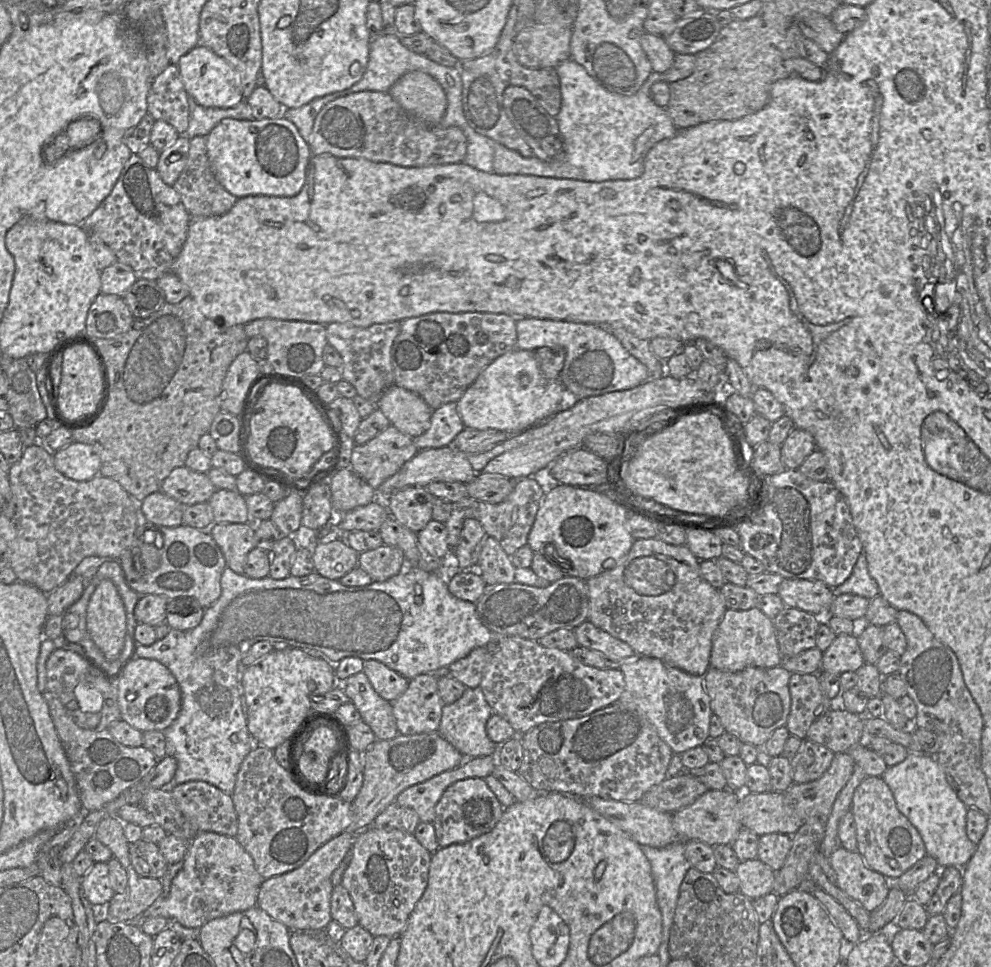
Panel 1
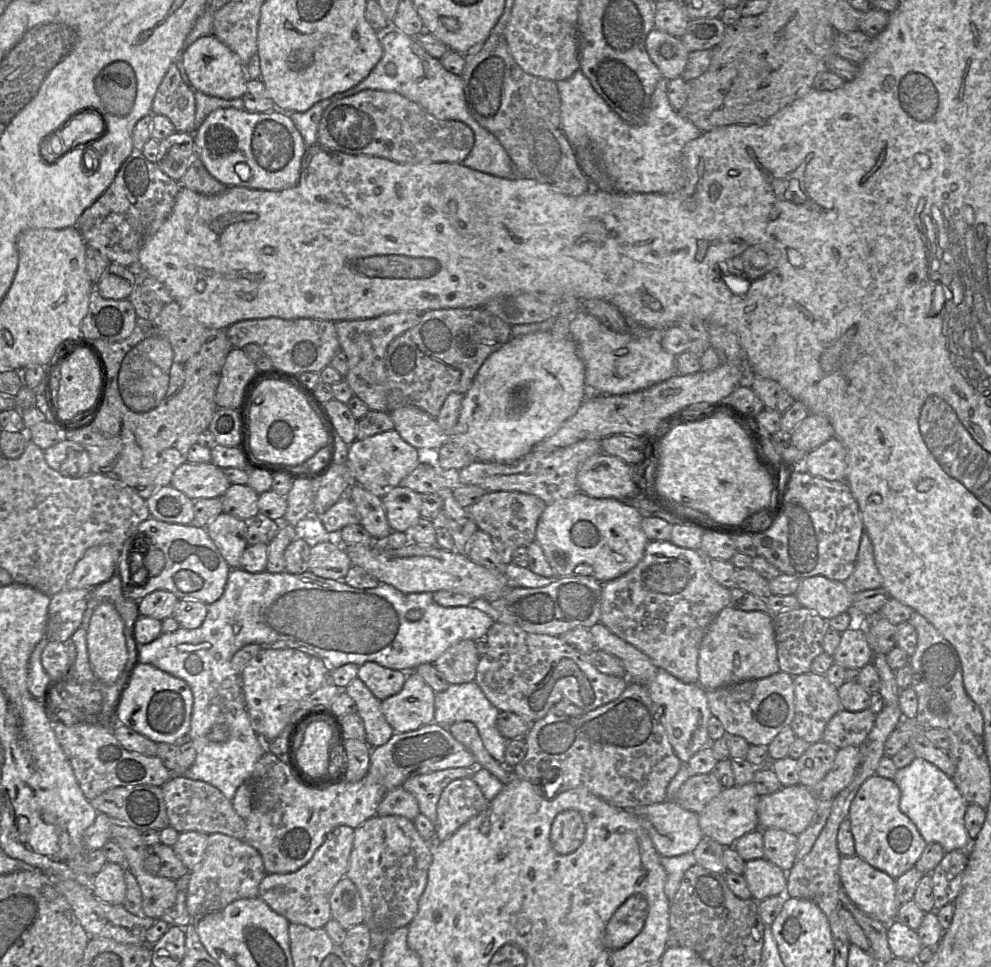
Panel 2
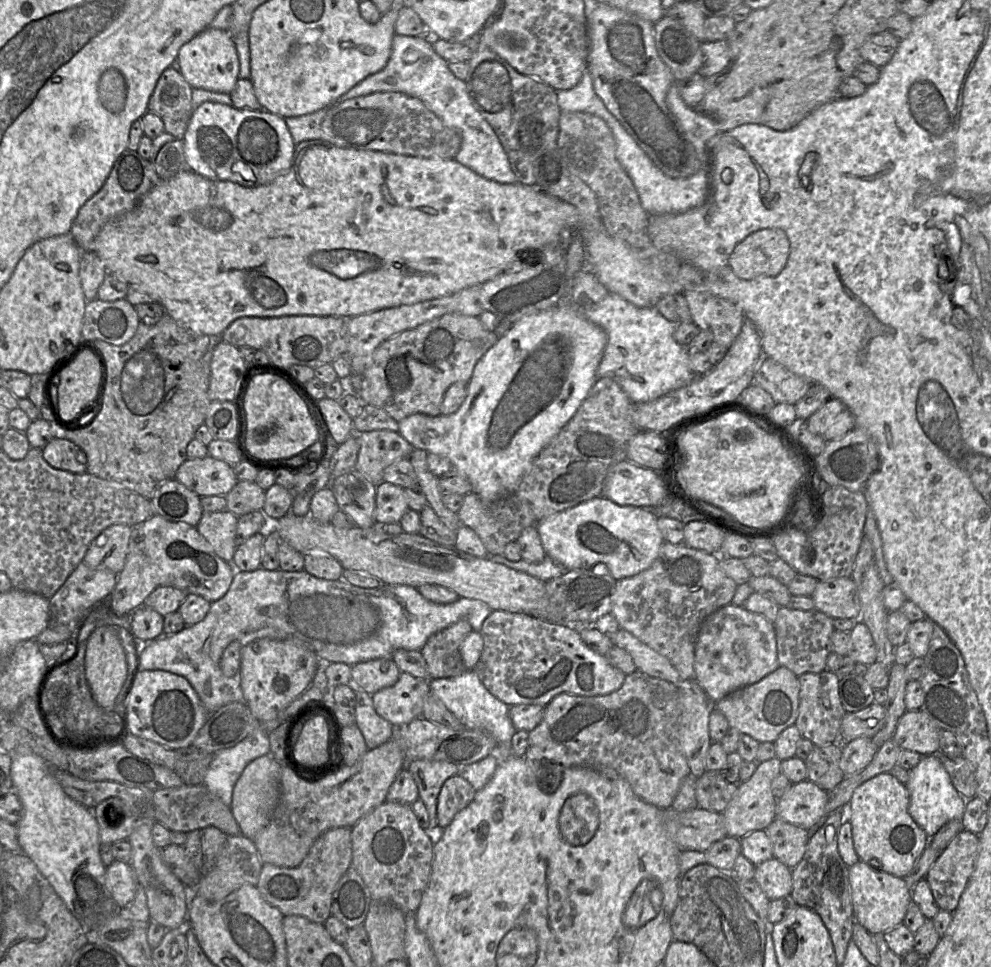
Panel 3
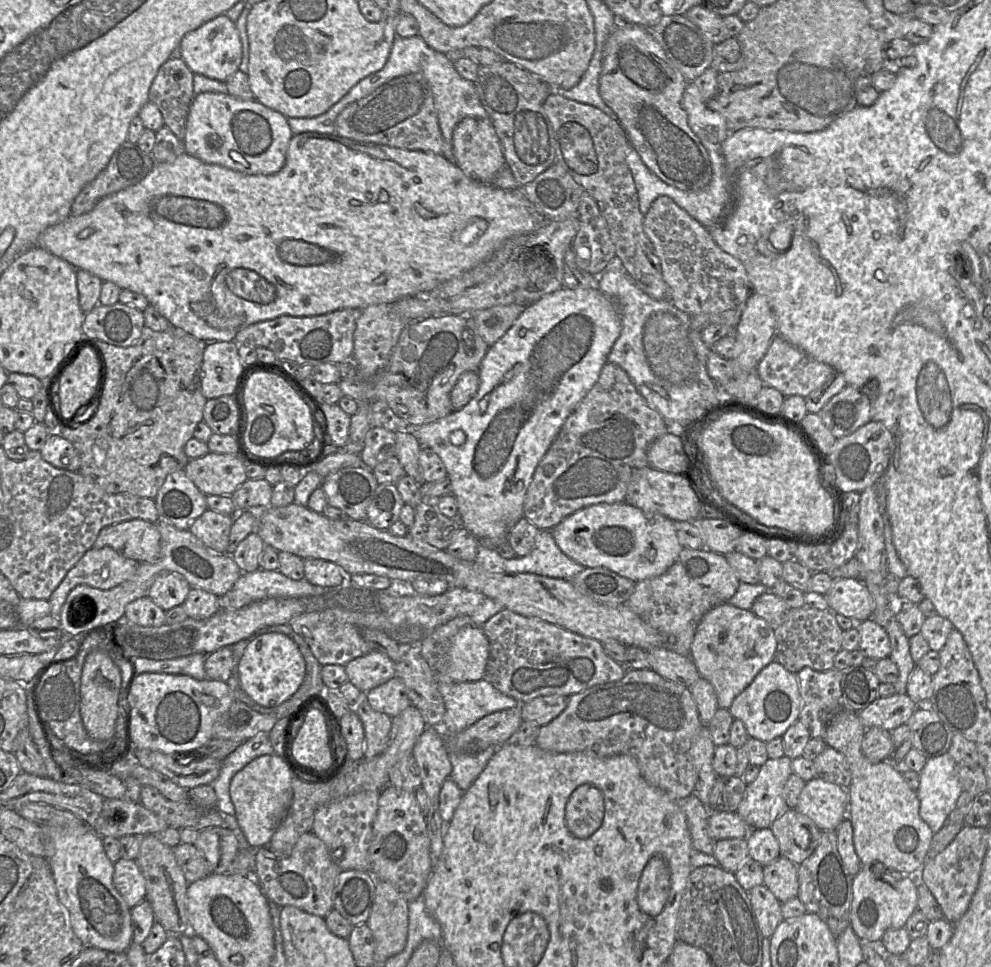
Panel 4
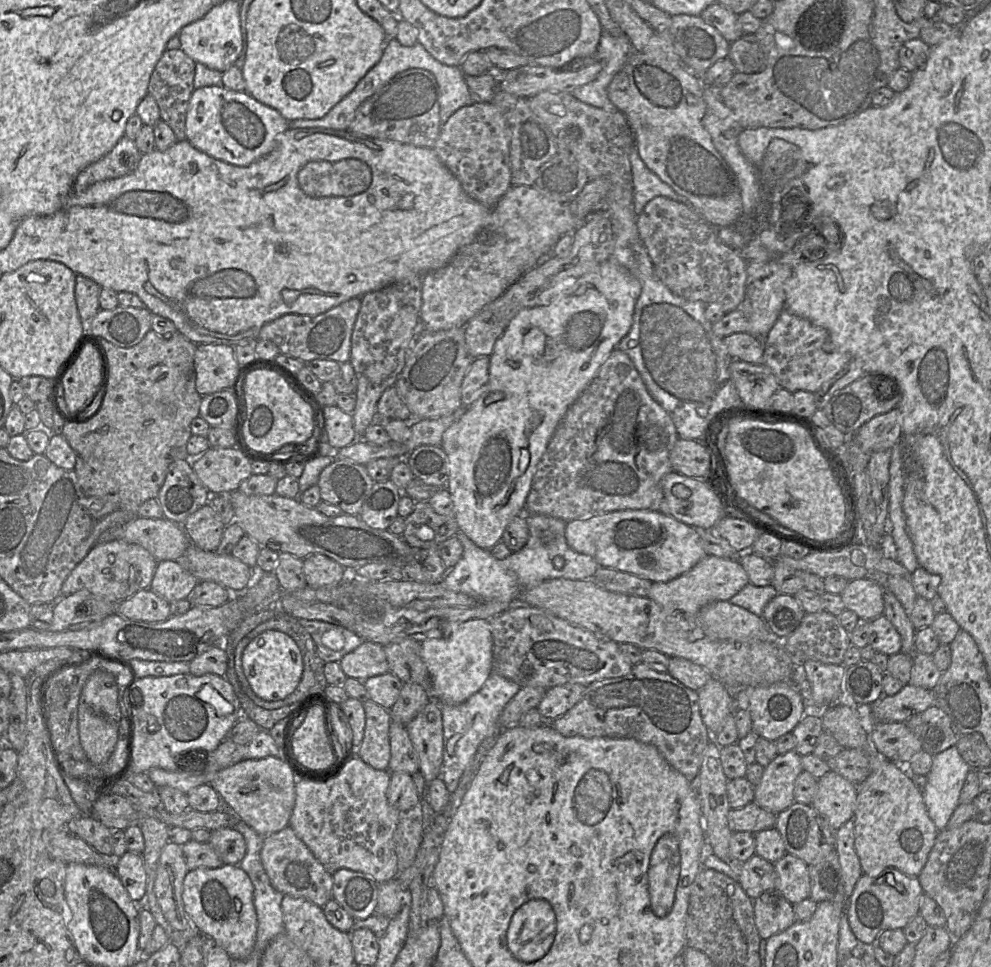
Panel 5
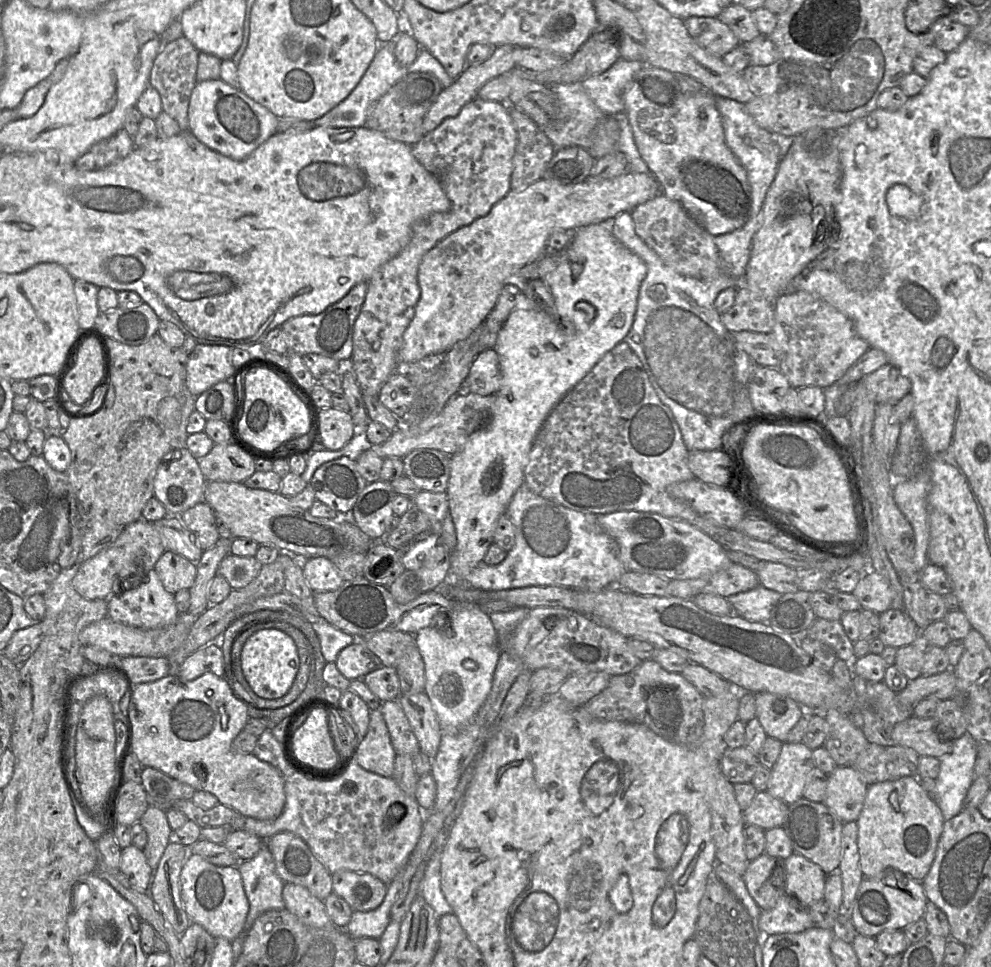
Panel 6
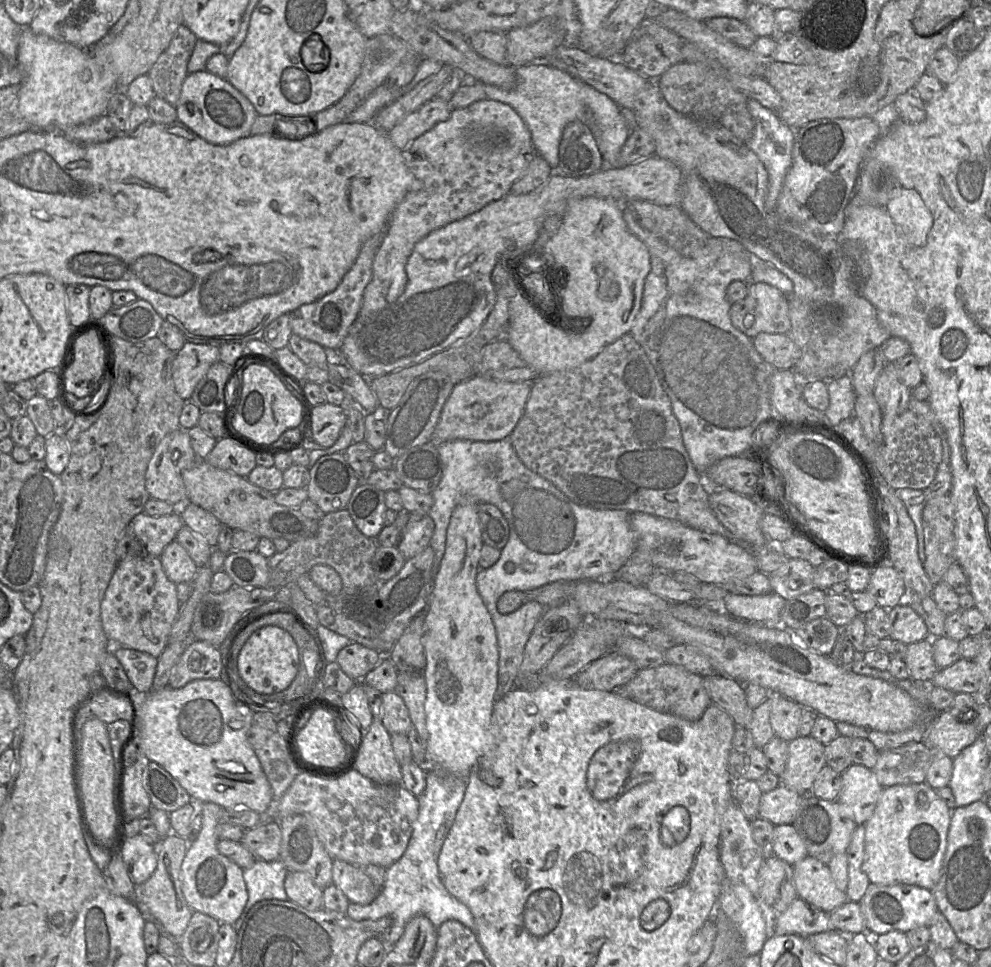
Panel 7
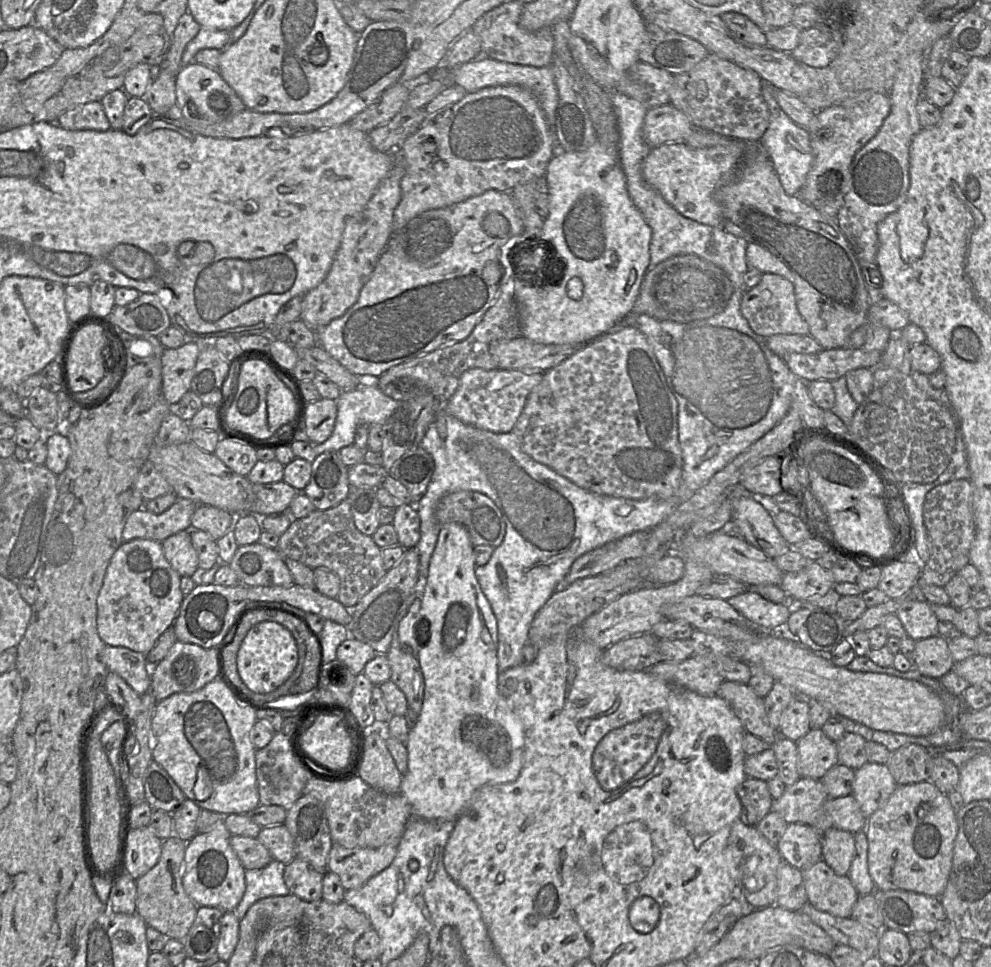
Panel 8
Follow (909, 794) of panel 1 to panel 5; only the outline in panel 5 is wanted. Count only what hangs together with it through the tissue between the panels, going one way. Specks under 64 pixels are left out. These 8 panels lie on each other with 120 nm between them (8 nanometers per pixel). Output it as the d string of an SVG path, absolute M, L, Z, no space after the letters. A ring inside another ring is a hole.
M955 745L933 755L922 795L928 815L938 831L946 828L960 804L959 796L970 769Z

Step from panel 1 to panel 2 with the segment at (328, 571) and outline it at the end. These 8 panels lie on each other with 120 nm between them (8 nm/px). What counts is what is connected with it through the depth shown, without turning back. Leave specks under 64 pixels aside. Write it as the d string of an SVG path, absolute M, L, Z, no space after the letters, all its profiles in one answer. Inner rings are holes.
M337 540L320 542L310 549L308 571L319 577L343 580L351 566L344 546Z

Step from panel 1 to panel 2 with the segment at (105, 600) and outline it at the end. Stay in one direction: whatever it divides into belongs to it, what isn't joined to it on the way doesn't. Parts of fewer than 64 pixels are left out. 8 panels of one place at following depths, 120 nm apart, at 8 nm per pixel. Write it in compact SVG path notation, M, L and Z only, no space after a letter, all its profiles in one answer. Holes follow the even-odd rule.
M111 602L99 604L87 631L87 650L93 673L104 685L115 683L124 671L128 650L124 621Z

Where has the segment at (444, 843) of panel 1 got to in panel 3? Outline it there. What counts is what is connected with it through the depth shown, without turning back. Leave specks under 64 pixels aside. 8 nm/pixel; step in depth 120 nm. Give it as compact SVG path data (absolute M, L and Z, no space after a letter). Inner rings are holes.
M460 775L448 778L441 787L437 801L437 823L446 828L455 815L467 807L476 794L472 785Z

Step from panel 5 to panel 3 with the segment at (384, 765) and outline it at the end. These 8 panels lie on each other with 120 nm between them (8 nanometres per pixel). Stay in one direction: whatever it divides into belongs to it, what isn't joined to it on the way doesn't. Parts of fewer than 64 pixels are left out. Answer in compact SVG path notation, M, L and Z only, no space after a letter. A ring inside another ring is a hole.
M355 688L356 725L361 731L368 749L374 749L393 736L393 725L381 717L373 706L372 697L361 688Z

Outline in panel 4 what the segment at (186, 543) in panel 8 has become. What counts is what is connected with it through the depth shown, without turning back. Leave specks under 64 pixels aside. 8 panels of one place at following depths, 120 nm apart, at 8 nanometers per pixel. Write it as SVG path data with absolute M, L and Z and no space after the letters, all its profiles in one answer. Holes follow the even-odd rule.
M174 572L162 573L151 585L148 596L164 611L183 605L191 590L189 582Z

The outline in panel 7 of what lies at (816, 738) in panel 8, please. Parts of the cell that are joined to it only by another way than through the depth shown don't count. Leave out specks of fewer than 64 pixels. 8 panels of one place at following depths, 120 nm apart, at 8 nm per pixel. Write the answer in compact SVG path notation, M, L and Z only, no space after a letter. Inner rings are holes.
M812 736L797 737L788 743L788 758L784 771L778 776L782 786L798 793L802 797L809 795L817 774L826 766L825 745Z

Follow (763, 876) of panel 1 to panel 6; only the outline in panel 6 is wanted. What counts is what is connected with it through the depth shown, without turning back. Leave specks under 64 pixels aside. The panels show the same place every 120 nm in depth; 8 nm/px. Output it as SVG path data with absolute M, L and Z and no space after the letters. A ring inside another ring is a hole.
M792 853L783 861L787 895L793 896L805 907L818 901L824 901L827 875L817 864L797 853Z

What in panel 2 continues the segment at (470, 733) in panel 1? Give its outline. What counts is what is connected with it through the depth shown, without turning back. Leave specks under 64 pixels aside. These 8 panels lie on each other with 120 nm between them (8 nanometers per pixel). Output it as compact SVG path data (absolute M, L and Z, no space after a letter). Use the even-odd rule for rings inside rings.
M476 681L450 684L445 691L437 692L434 708L434 722L446 728L456 722L472 722L478 729L484 747L490 755L499 763L505 763L505 750L509 740L500 734L496 726L497 716L500 711L488 700Z

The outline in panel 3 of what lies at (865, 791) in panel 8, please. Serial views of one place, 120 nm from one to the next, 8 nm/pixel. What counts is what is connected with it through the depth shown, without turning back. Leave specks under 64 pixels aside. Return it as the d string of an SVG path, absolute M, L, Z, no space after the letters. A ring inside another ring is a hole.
M809 780L791 787L776 801L776 817L810 831L818 829L827 816L828 792Z

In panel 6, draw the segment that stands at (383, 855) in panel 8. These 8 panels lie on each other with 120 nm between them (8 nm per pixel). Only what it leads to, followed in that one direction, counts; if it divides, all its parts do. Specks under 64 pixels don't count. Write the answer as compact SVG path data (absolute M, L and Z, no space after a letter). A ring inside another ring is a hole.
M341 869L332 874L332 890L343 898L353 911L366 912L376 909L383 902L387 884L370 873Z

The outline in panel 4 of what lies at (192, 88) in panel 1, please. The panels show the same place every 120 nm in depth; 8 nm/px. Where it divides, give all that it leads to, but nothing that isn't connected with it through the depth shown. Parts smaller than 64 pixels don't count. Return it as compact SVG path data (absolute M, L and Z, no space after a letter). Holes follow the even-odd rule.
M222 14L186 33L180 43L180 55L194 74L226 82L239 70L242 60L242 44L235 22Z

